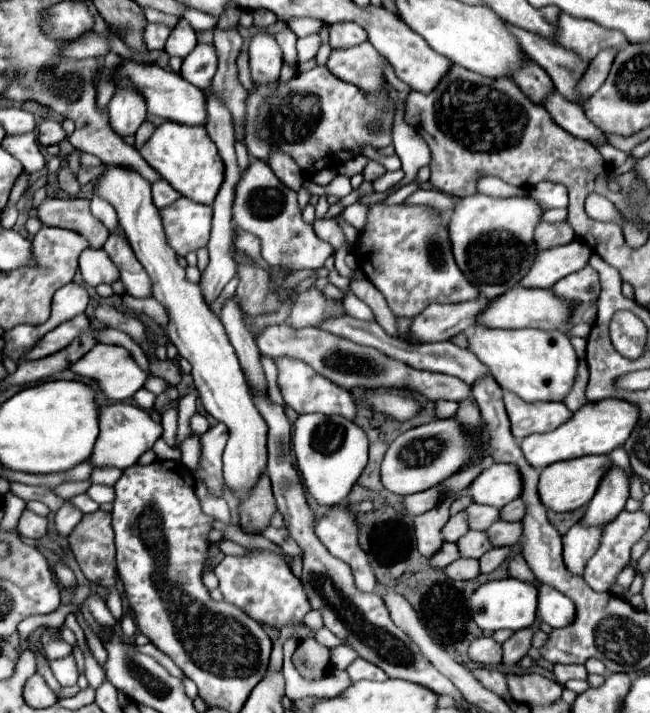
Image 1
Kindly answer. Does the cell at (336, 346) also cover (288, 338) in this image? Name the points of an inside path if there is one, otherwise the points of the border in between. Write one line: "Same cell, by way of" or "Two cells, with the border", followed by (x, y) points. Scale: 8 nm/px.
Same cell, by way of (312, 343)

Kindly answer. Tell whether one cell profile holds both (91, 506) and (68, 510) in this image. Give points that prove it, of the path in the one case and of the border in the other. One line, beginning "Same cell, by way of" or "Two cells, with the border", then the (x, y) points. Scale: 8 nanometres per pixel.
Two cells, with the border (68, 500), (69, 503), (71, 503), (74, 507), (78, 508), (84, 514)

